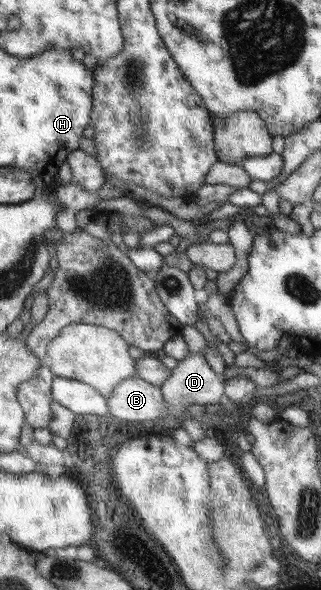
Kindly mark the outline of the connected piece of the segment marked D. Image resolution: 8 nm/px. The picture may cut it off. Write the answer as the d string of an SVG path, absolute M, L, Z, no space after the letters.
M190 352L185 359L178 361L177 367L171 370L171 377L163 382L161 388L163 396L166 397L168 411L170 411L168 414L174 418L181 417L187 406L193 404L215 405L223 403L225 398L224 377L209 367L204 358L204 352Z

